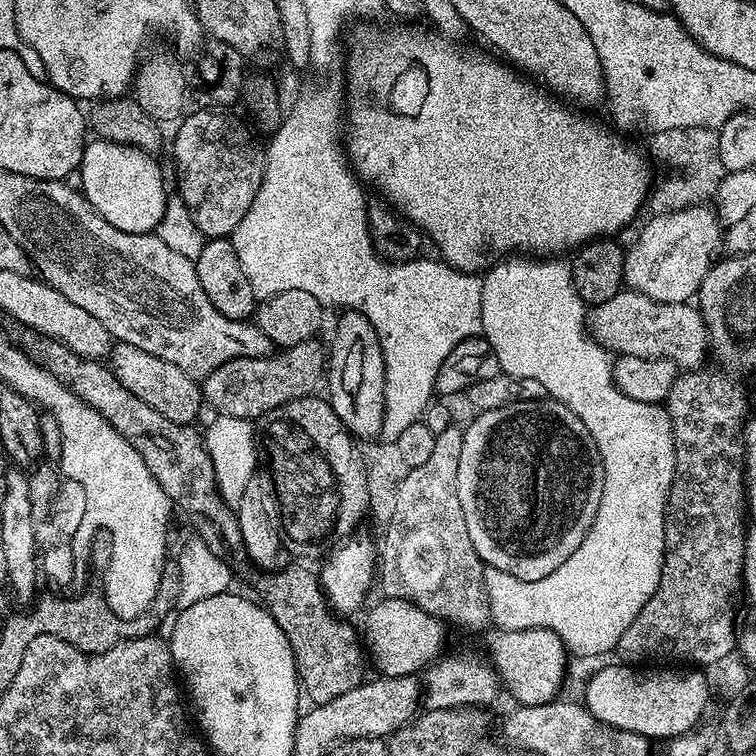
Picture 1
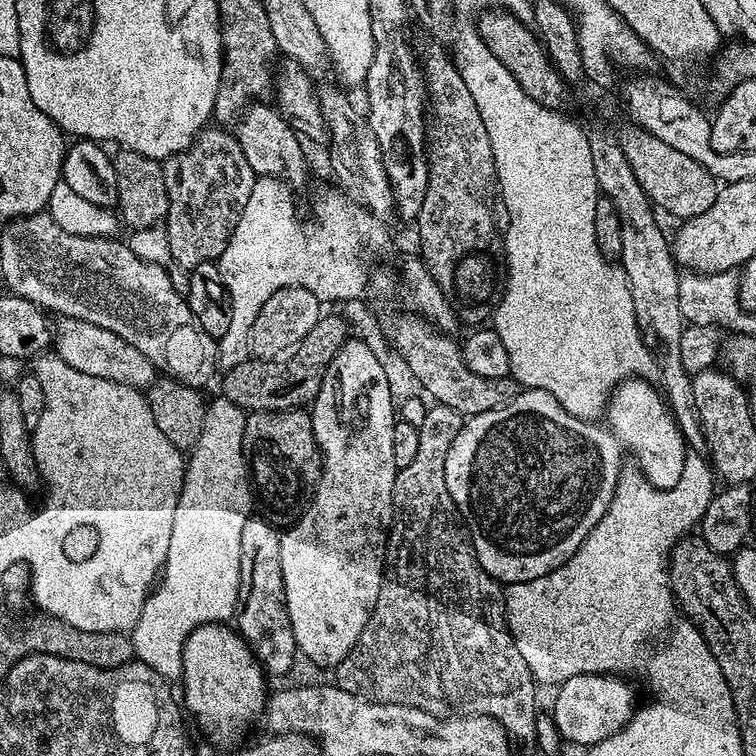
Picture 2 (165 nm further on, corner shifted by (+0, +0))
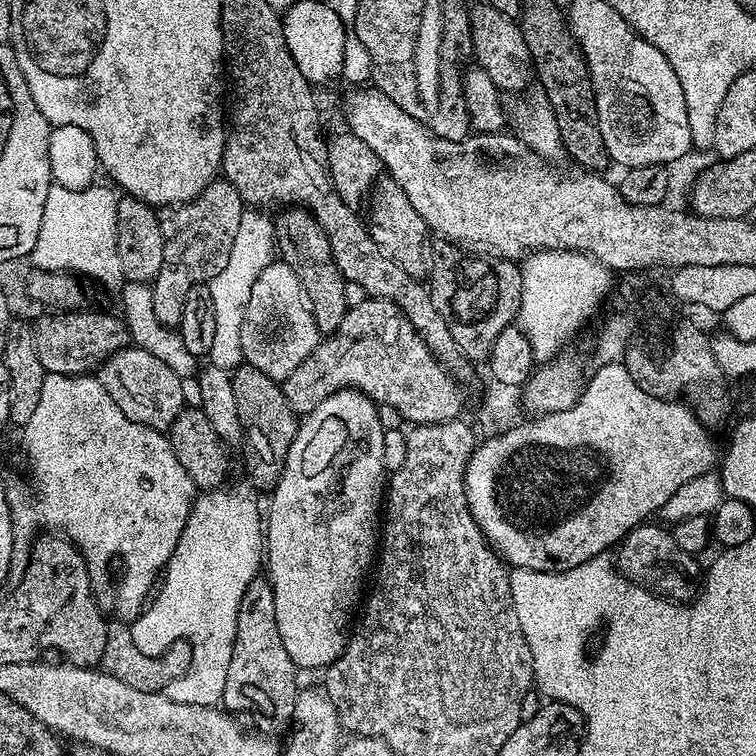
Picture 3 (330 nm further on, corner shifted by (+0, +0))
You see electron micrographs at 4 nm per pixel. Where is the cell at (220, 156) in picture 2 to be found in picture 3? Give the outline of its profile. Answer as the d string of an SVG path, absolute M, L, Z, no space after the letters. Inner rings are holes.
M223 178L211 180L202 194L185 204L170 204L159 209L164 235L162 270L158 270L150 287L154 315L160 325L166 329L175 329L182 318L182 306L186 306L186 294L190 294L194 286L208 284L225 269L245 209L244 199L238 190L234 190L232 183Z

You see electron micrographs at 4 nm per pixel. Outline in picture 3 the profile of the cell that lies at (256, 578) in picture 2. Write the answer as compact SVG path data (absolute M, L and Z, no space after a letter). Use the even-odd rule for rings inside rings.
M257 578L246 586L242 602L238 606L238 626L234 638L234 654L230 658L230 670L226 670L226 690L223 707L233 714L249 712L256 719L261 733L276 734L293 723L296 705L298 669L291 660L278 634L275 618L274 590L268 578Z

